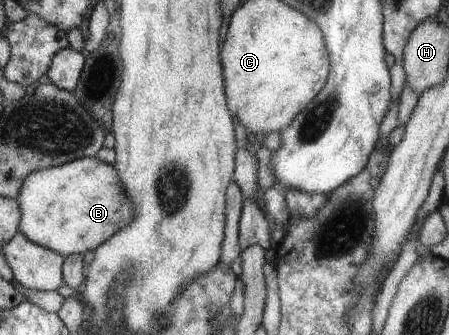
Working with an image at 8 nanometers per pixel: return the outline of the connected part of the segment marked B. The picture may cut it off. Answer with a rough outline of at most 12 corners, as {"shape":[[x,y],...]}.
{"shape":[[97,156],[32,171],[18,232],[63,257],[135,217]]}

